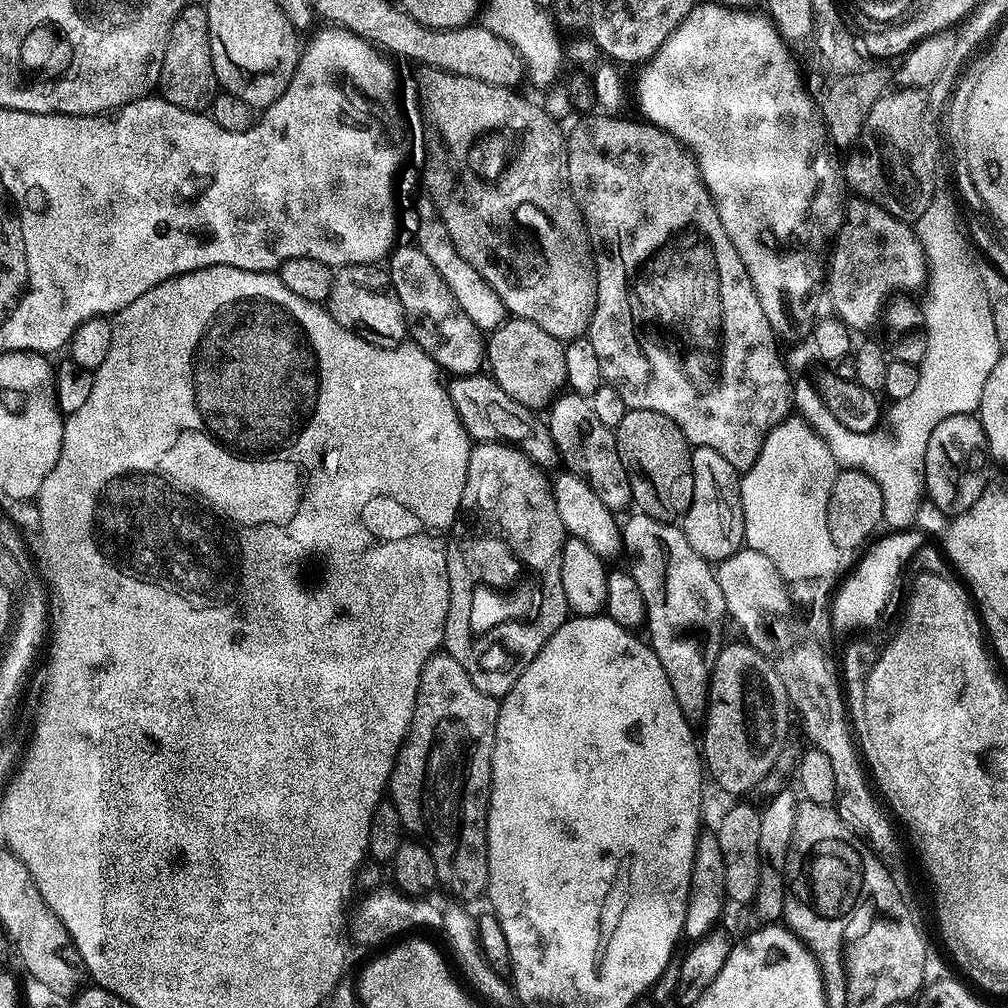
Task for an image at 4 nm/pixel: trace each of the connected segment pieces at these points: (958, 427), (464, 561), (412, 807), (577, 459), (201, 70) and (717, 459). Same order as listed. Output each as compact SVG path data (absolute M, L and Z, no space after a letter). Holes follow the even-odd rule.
M954 414L938 422L938 426L934 426L934 434L930 434L930 442L926 442L924 455L924 487L927 499L932 499L933 506L938 511L945 512L945 517L961 516L966 510L970 510L970 506L974 506L974 502L978 502L985 484L988 483L990 479L988 464L990 465L988 443L980 421L975 415Z
M480 442L473 447L460 512L446 541L450 596L468 596L472 578L482 578L494 584L506 582L508 578L544 578L546 588L550 588L546 590L546 596L566 596L562 590L562 550L566 533L562 518L558 518L558 506L552 497L552 489L543 475L545 473L533 464L525 452L507 442ZM472 566L478 568L474 576ZM466 578L468 588L462 588L464 592L456 592L456 582Z
M441 650L429 658L418 682L418 698L414 706L408 736L386 789L409 837L423 844L434 858L434 870L441 889L445 888L460 900L476 900L488 887L488 794L492 786L492 755L500 700L486 694L470 682L470 674L447 651Z
M571 390L565 391L552 400L547 412L546 423L560 455L560 464L582 478L582 482L586 482L586 486L590 486L590 490L594 490L594 494L598 494L608 508L621 510L629 507L632 504L630 478L626 474L626 466L622 466L622 458L618 458L615 431L594 418L589 397L579 396Z
M185 3L178 18L174 18L174 26L170 26L170 38L166 42L166 58L162 58L159 95L174 106L203 113L211 105L212 97L217 91L214 58L210 54L208 9L203 3Z
M693 447L694 498L682 517L686 542L703 560L719 562L740 551L744 544L744 515L740 505L740 476L718 450Z

